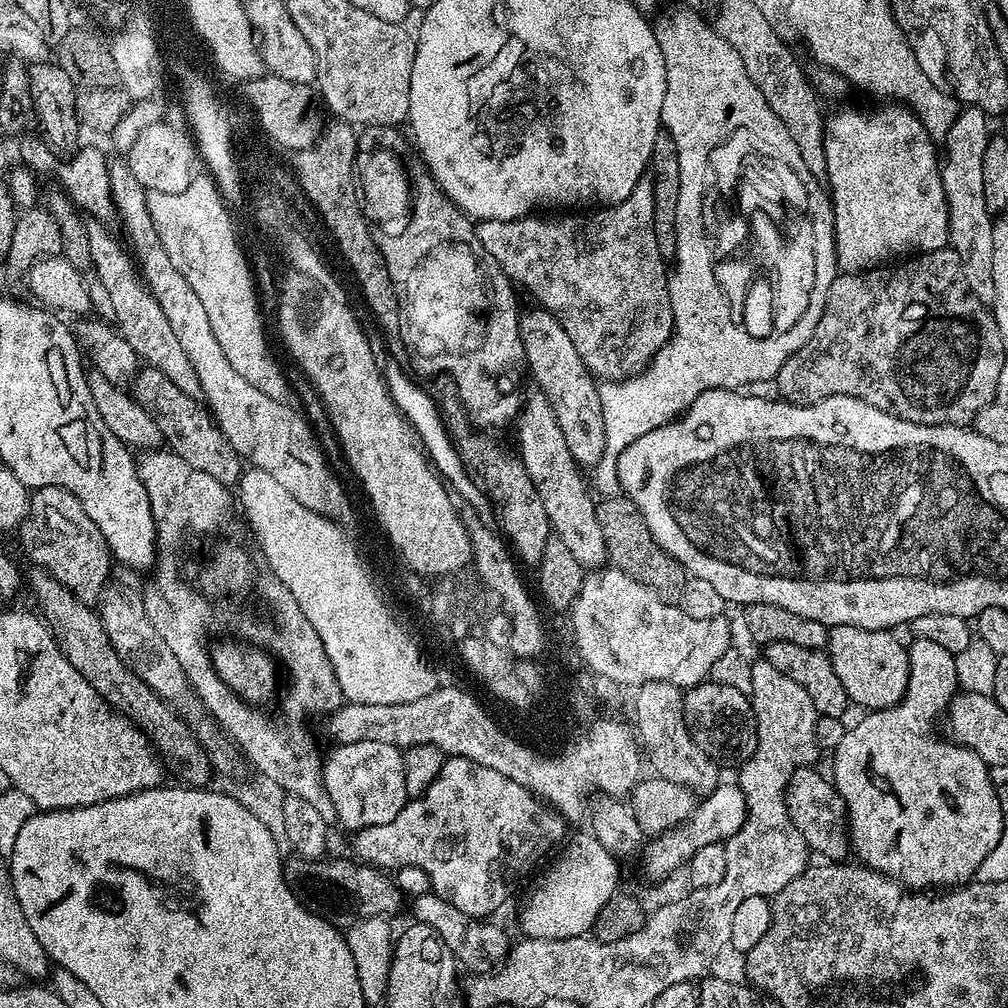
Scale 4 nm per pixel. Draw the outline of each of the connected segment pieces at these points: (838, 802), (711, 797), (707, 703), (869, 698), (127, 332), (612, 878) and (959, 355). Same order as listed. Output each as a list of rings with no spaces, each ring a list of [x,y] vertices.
[[[811,767],[799,768],[788,783],[784,792],[784,801],[788,807],[794,826],[798,826],[798,834],[808,844],[817,857],[828,862],[844,862],[850,856],[850,841],[848,839],[848,811],[844,800],[838,794],[836,785],[827,775],[812,772]]]
[[[720,783],[716,789],[697,803],[688,818],[677,828],[672,828],[661,836],[653,836],[645,843],[642,849],[645,874],[660,880],[663,876],[670,875],[675,868],[683,869],[688,859],[698,850],[702,850],[702,846],[729,840],[744,824],[747,813],[746,798],[742,794],[739,783]]]
[[[712,679],[684,692],[684,717],[690,738],[715,760],[717,765],[733,764],[739,766],[748,760],[756,749],[756,719],[749,693],[734,690],[734,686],[722,686]]]
[[[831,625],[828,629],[827,654],[834,666],[834,674],[846,686],[846,694],[853,705],[861,704],[864,710],[879,710],[894,706],[906,694],[908,685],[908,650],[895,640],[888,630],[866,630],[858,626]]]
[[[87,217],[85,226],[88,231],[92,268],[108,298],[118,334],[126,339],[137,359],[149,367],[161,370],[162,374],[166,375],[166,378],[169,378],[170,382],[173,382],[174,386],[184,394],[199,399],[201,382],[198,380],[198,374],[195,373],[186,350],[175,337],[166,314],[162,313],[161,306],[140,279],[133,257],[127,252],[123,243],[121,241],[119,243],[112,236],[103,221]]]
[[[587,835],[576,836],[563,845],[564,853],[549,866],[548,873],[537,882],[536,889],[525,898],[524,905],[520,908],[520,928],[524,931],[525,937],[561,940],[593,931],[602,906],[606,906],[608,899],[617,891],[616,883],[620,880],[620,868],[616,865],[617,857],[606,851],[602,842],[596,840],[595,835]]]
[[[949,246],[933,252],[913,255],[891,266],[870,268],[866,272],[846,272],[836,275],[834,282],[830,282],[830,290],[826,294],[824,303],[824,313],[818,326],[814,326],[814,334],[810,334],[806,346],[802,346],[793,356],[786,358],[786,366],[778,370],[775,383],[779,399],[789,404],[813,404],[831,396],[849,396],[858,398],[862,402],[870,402],[870,406],[878,406],[878,410],[902,418],[906,422],[968,426],[980,410],[995,401],[994,386],[998,386],[998,374],[1005,362],[1006,349],[1002,346],[1002,334],[996,325],[996,317],[989,307],[972,293],[970,286],[966,286],[966,274],[962,274],[962,262],[954,249]]]

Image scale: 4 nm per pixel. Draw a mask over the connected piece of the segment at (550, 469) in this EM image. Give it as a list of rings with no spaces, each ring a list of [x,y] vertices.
[[[532,390],[529,396],[527,393],[523,397],[515,428],[520,442],[520,461],[526,466],[526,474],[530,474],[530,482],[534,482],[534,490],[538,490],[538,498],[542,498],[542,507],[546,509],[546,518],[553,533],[586,570],[605,567],[609,559],[606,537],[602,535],[602,525],[598,522],[596,513],[597,501],[592,500],[593,493],[590,488],[588,493],[588,488],[580,477],[582,469],[570,454],[570,446],[566,446],[562,426],[558,426],[558,418],[554,414],[554,406],[550,406],[544,392]]]

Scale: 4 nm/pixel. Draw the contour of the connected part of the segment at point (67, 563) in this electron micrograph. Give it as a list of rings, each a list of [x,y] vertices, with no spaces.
[[[62,486],[35,489],[31,493],[28,513],[20,523],[18,535],[21,546],[35,567],[54,574],[54,578],[58,578],[58,582],[70,589],[83,604],[99,605],[104,589],[110,584],[108,571],[114,565],[114,557],[106,538],[102,538],[102,530],[94,526],[94,518],[82,510],[82,502],[78,502],[70,490]]]

